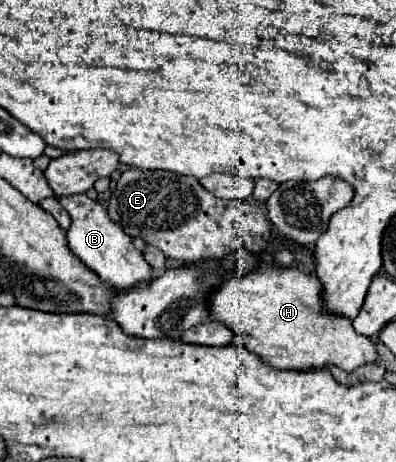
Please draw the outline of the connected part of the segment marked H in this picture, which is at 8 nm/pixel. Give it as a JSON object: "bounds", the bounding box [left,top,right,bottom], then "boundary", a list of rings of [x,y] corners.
{"bounds":[208,266,378,372],"boundary":[[[262,266],[262,268],[254,268],[244,276],[228,276],[228,280],[222,280],[222,286],[218,286],[214,294],[208,296],[208,312],[210,312],[210,320],[232,328],[232,332],[238,338],[242,338],[244,346],[250,352],[262,356],[262,360],[266,360],[274,368],[310,370],[310,368],[324,368],[326,364],[336,364],[350,372],[362,364],[370,364],[378,360],[374,342],[366,336],[360,336],[352,328],[352,322],[348,318],[332,316],[324,312],[322,286],[318,284],[318,278],[302,274],[296,268]]]}

